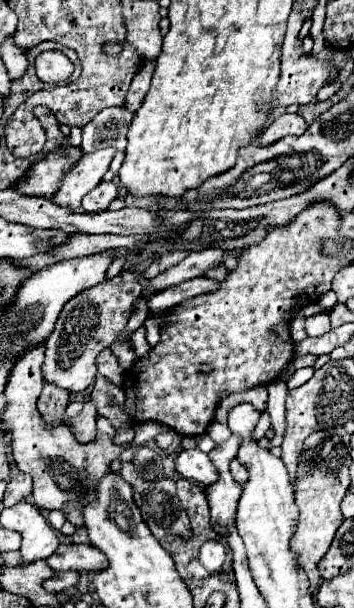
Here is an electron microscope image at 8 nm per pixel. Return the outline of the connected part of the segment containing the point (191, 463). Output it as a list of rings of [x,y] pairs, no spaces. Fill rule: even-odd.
[[[197,447],[177,453],[175,471],[181,477],[199,483],[201,487],[207,487],[207,485],[211,485],[217,479],[217,469],[213,467],[211,459]]]

